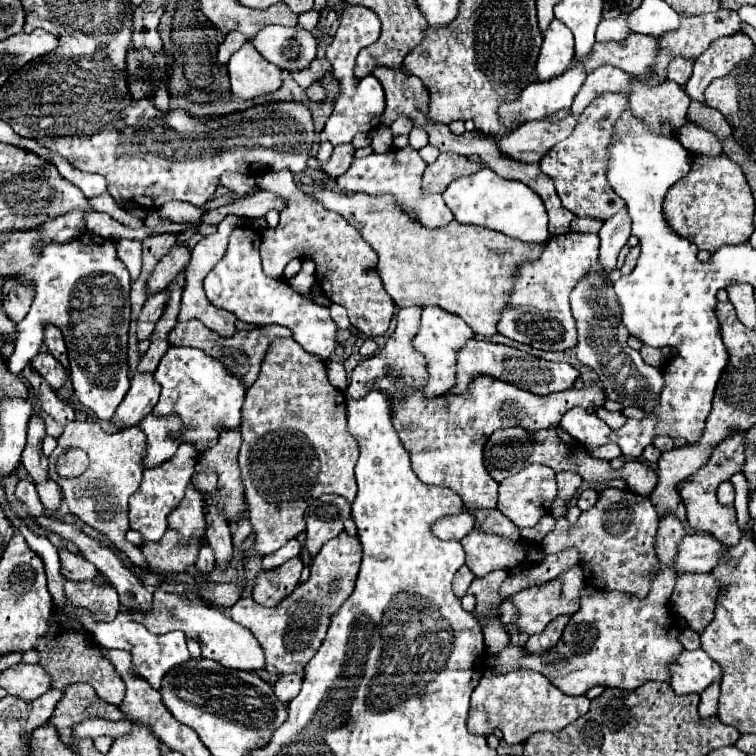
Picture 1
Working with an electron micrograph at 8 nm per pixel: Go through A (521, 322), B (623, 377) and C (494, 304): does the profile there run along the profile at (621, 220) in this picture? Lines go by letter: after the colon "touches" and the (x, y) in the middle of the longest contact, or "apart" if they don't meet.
A: touches (598, 247)
B: touches (602, 269)
C: apart

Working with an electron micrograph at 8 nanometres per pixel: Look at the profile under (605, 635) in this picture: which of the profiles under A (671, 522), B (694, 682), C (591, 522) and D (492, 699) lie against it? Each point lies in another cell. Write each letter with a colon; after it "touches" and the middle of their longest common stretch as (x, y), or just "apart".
A: touches (675, 554)
B: touches (671, 662)
C: touches (630, 593)
D: touches (539, 673)

